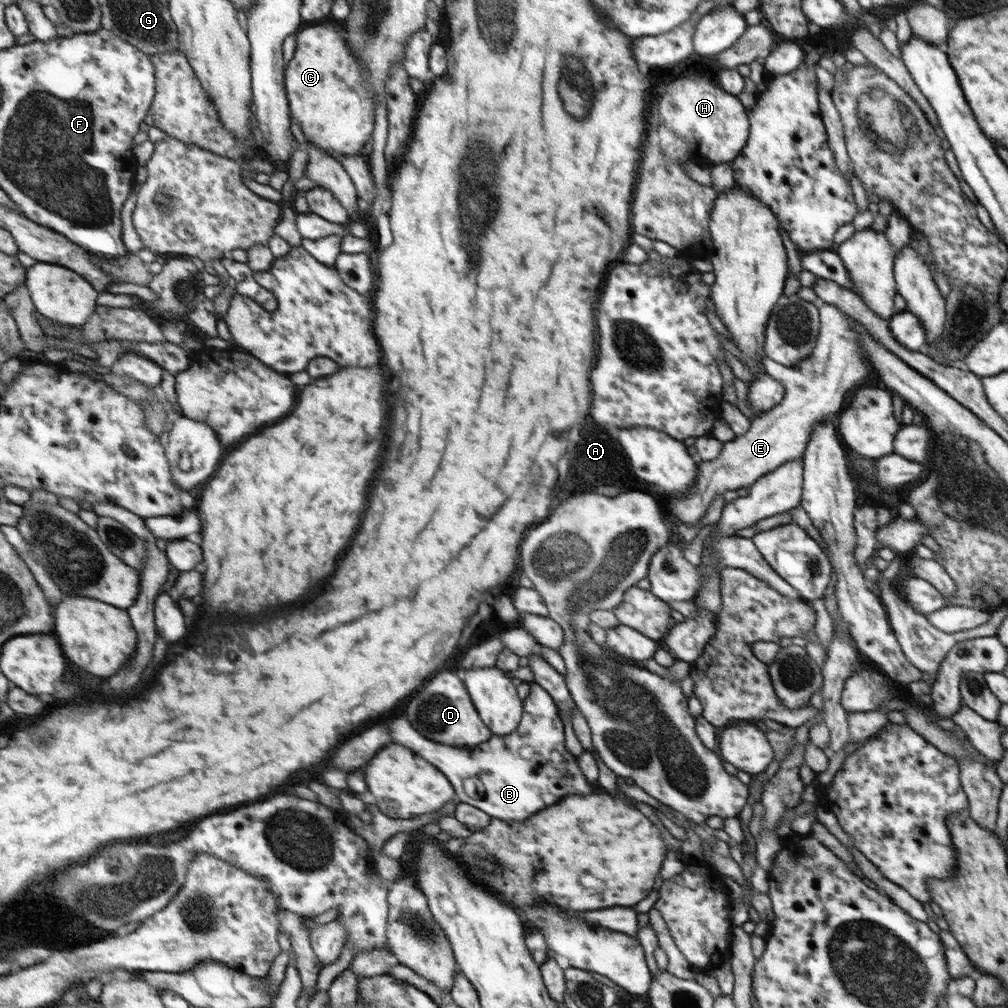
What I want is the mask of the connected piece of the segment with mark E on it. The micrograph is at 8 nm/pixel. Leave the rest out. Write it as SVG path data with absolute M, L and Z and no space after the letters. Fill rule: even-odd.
M828 303L819 308L819 314L820 334L810 358L803 359L798 366L784 366L771 358L763 362L767 375L784 384L783 399L764 414L754 416L750 428L742 436L723 443L720 454L714 460L699 462L699 474L692 491L682 496L671 496L670 507L666 507L666 511L677 529L696 524L716 494L748 489L754 481L780 465L803 459L814 425L839 414L846 402L846 394L866 382L871 368L864 357L864 345L860 343L858 333L848 325L848 315L836 305ZM813 361L824 364L823 375L815 372Z

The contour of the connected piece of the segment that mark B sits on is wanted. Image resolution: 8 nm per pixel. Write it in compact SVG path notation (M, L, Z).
M534 681L529 683L530 693L526 698L526 714L523 716L517 730L510 735L498 736L492 735L486 743L480 743L479 746L472 748L450 748L444 744L436 744L422 734L418 734L408 720L398 718L390 722L392 730L392 742L404 744L412 748L416 754L424 756L426 760L432 760L432 765L436 766L450 781L456 794L458 802L464 802L479 808L489 814L491 818L506 820L506 822L524 822L532 814L544 810L546 806L556 804L562 796L566 794L590 794L594 786L586 781L586 778L578 768L576 758L564 748L564 728L562 728L561 718L558 718L558 712L552 696L546 692L538 683Z

